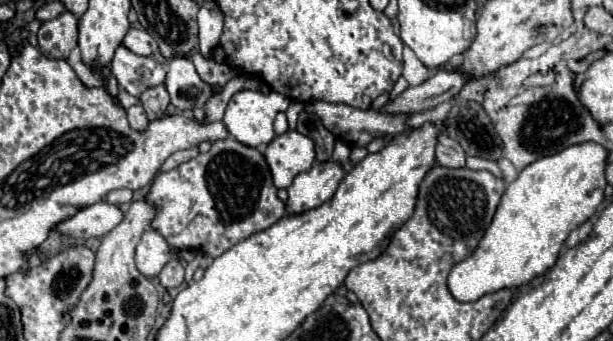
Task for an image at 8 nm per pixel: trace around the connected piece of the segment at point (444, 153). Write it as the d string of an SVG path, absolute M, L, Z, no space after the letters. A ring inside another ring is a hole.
M441 134L439 136L439 144L437 144L437 162L441 166L447 166L447 168L465 168L465 160L467 160L467 154L463 152L463 148L451 140L447 134Z

